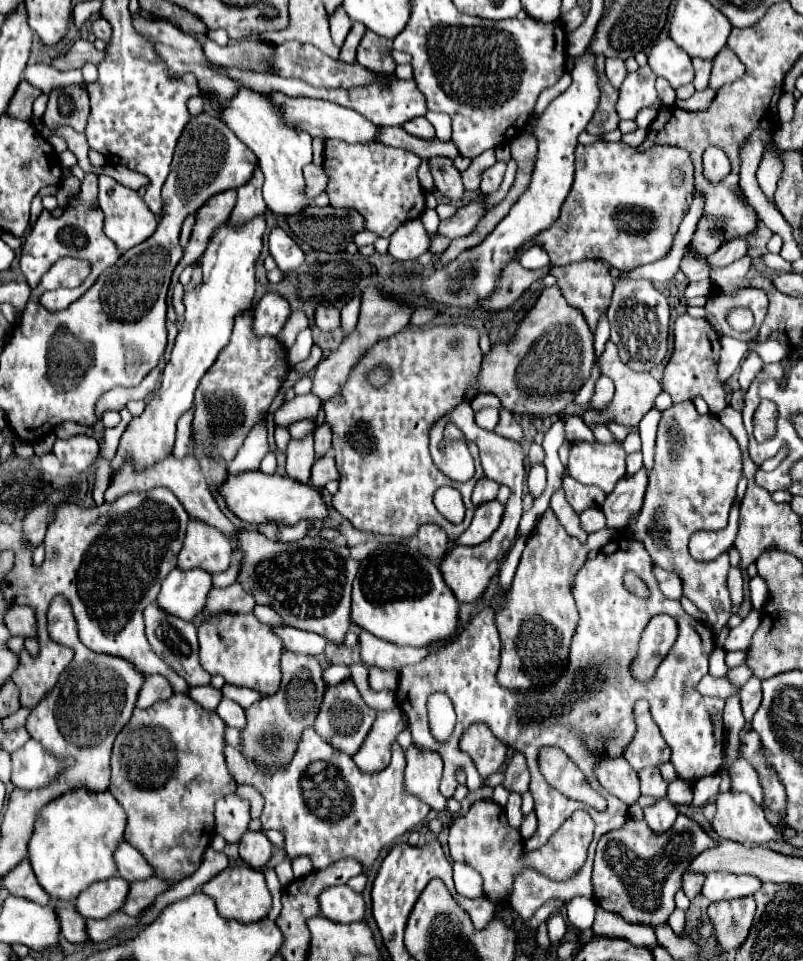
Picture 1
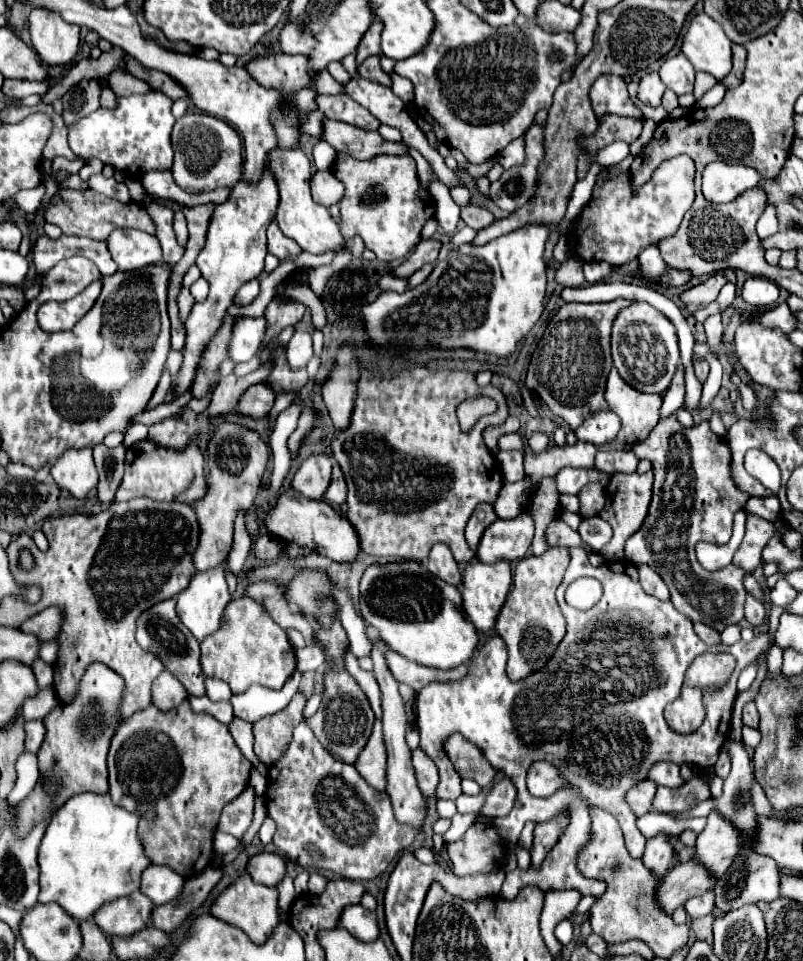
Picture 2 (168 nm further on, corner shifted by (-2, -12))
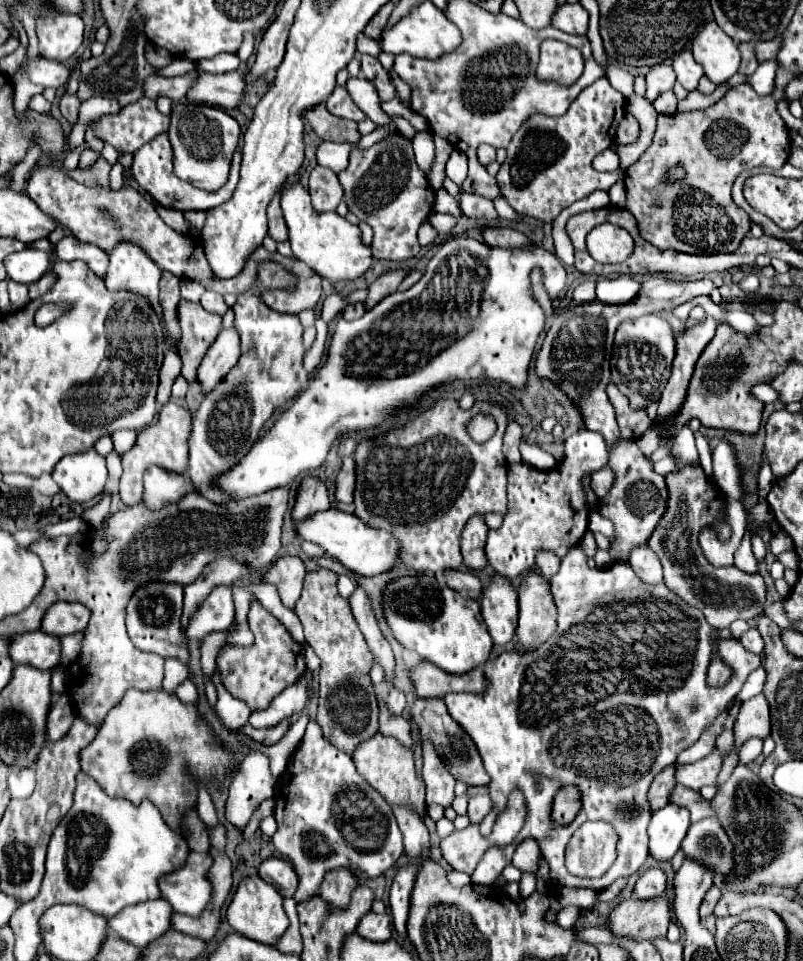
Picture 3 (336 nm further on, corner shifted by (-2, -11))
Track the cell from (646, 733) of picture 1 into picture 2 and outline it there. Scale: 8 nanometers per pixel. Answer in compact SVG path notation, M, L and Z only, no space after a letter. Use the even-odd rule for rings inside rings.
M666 761L654 763L654 767L650 767L646 779L654 781L656 785L664 785L664 787L680 787L680 785L684 785L682 777L678 777L678 765L666 763Z

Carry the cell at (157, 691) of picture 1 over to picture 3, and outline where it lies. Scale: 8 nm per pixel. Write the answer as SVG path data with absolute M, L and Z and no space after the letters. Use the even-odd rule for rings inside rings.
M166 658L164 662L164 670L166 670L166 676L164 676L164 684L162 688L168 690L168 692L174 692L176 686L188 678L188 666L184 662L178 662L178 658Z

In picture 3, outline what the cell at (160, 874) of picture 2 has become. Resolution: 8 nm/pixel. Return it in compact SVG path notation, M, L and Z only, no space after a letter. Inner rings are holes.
M192 852L184 868L162 878L162 898L166 898L176 912L198 918L212 900L212 884L208 878L212 862L210 854Z

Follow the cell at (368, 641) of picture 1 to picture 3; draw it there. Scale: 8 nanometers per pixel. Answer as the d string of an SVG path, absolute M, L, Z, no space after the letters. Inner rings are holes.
M420 662L412 670L412 680L416 686L416 694L420 698L444 698L450 692L472 692L482 694L486 692L486 676L484 668L478 666L466 674L450 674L438 670L438 666Z

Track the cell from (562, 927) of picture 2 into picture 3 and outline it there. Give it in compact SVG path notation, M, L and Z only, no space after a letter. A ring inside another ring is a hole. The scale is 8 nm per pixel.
M566 906L566 908L562 908L562 910L558 912L558 926L562 926L562 928L572 928L574 922L576 922L576 918L578 918L578 914L580 914L580 910L578 910L576 906Z

